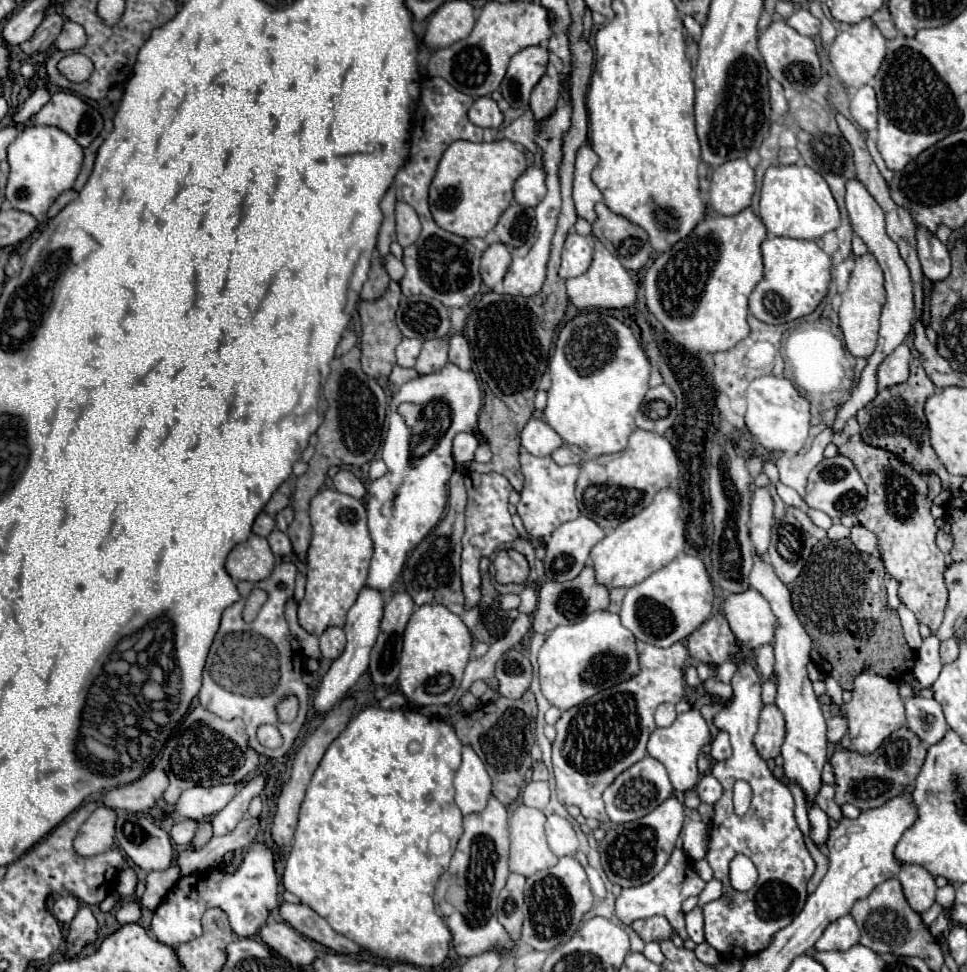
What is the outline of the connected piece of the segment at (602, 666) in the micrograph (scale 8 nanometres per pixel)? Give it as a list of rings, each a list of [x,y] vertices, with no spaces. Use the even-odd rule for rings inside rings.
[[[595,611],[573,625],[553,629],[539,651],[541,691],[551,705],[567,711],[595,693],[627,681],[639,673],[639,653],[635,635],[621,625],[621,617],[611,611]]]

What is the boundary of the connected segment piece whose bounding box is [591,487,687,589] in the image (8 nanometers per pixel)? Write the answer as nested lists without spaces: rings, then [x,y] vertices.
[[[675,487],[661,489],[653,503],[645,507],[639,515],[623,521],[617,529],[609,531],[603,541],[591,549],[591,561],[599,583],[605,587],[633,587],[635,583],[647,579],[651,573],[663,569],[671,563],[685,547],[685,511],[681,495]]]

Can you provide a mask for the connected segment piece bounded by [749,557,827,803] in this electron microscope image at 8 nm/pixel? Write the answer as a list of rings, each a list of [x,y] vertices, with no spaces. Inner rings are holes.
[[[755,557],[755,567],[749,575],[749,585],[757,589],[771,605],[775,617],[777,617],[777,633],[775,633],[775,679],[777,679],[777,699],[775,705],[783,711],[787,721],[787,735],[783,741],[781,755],[785,753],[785,775],[789,781],[795,781],[807,795],[807,803],[813,803],[815,791],[821,787],[821,769],[827,761],[827,723],[821,713],[821,705],[811,689],[811,683],[807,683],[807,671],[803,667],[809,663],[809,651],[811,651],[811,637],[801,627],[793,607],[791,607],[791,593],[785,587],[785,583],[775,575],[773,567],[761,559]]]

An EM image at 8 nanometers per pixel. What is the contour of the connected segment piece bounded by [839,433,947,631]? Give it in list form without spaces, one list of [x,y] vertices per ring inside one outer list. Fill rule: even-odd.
[[[859,433],[841,445],[839,453],[855,463],[859,475],[869,487],[867,507],[857,517],[863,527],[879,537],[885,569],[899,581],[899,599],[917,615],[919,623],[937,631],[947,605],[947,587],[943,583],[943,571],[947,565],[945,555],[935,545],[937,527],[931,515],[933,499],[941,491],[939,477],[935,473],[915,471],[895,453],[865,443]]]

